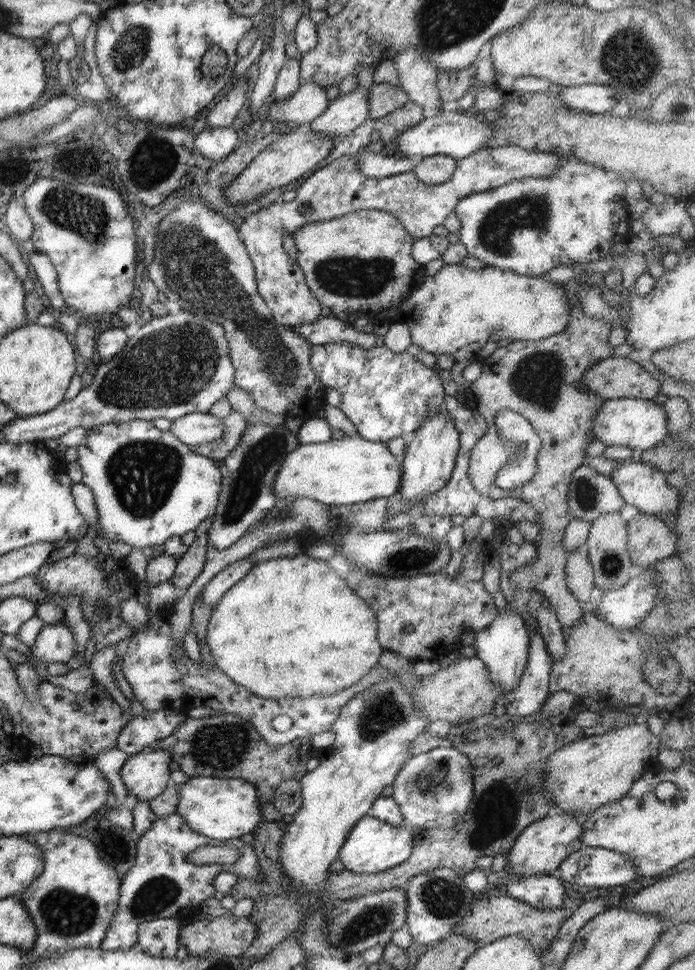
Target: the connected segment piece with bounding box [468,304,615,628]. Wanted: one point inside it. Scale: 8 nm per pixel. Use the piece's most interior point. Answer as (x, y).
(538, 379)

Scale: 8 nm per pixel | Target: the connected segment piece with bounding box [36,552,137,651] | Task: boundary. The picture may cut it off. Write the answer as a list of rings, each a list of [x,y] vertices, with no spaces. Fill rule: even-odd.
[[[102,552],[88,558],[74,554],[50,563],[50,565],[43,565],[36,574],[36,577],[42,581],[41,587],[64,600],[68,600],[69,597],[74,599],[76,596],[82,595],[80,608],[82,608],[84,619],[90,625],[96,651],[110,647],[110,645],[117,645],[120,640],[131,639],[136,633],[120,618],[118,611],[120,611],[120,603],[122,603],[124,596],[136,596],[137,583],[129,581],[127,587],[121,587],[116,579],[114,572],[116,564],[113,562],[112,555],[106,555]]]

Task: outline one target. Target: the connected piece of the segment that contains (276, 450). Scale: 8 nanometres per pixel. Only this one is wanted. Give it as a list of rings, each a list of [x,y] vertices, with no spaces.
[[[255,422],[253,425],[247,425],[238,446],[232,450],[230,455],[219,462],[222,484],[214,514],[215,517],[208,529],[210,546],[217,548],[219,551],[232,546],[247,533],[252,525],[257,524],[261,518],[264,518],[276,506],[277,498],[273,493],[275,474],[282,466],[282,461],[299,445],[298,435],[286,429],[284,424],[272,426]]]

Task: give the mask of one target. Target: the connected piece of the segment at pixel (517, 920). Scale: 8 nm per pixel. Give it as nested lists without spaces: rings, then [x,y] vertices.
[[[490,895],[484,900],[476,899],[470,912],[466,913],[452,929],[451,934],[463,934],[474,942],[488,944],[506,936],[526,938],[536,952],[543,951],[558,934],[560,925],[571,915],[564,906],[556,910],[540,910],[517,898]]]

